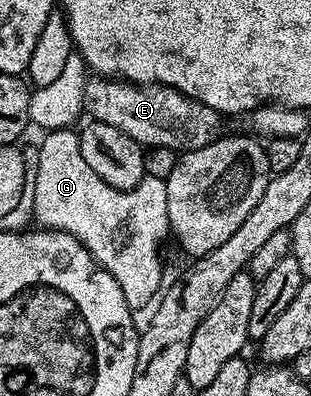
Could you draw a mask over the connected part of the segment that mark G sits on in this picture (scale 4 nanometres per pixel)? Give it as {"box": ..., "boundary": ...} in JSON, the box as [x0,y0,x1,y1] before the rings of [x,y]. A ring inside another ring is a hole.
{"box":[32,129,171,311],"boundary":[[[73,129],[51,130],[45,137],[38,150],[38,167],[32,170],[35,223],[76,236],[94,261],[120,284],[131,311],[149,307],[164,286],[158,245],[171,233],[165,181],[147,176],[136,188],[117,190],[88,168]]]}

